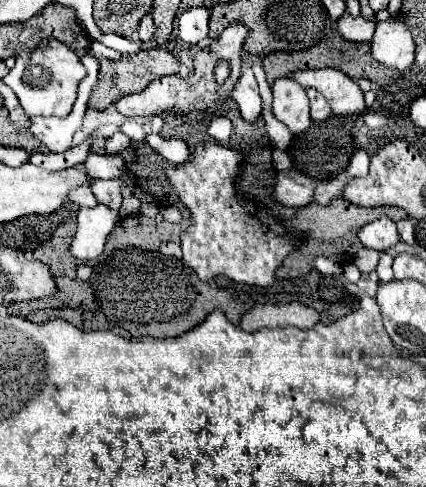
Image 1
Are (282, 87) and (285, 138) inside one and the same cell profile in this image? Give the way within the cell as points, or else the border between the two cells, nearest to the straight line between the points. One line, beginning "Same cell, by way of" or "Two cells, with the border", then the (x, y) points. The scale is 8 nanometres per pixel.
Two cells, with the border (271, 92), (272, 113), (275, 115), (275, 118), (279, 120), (279, 122), (282, 122), (290, 131)

